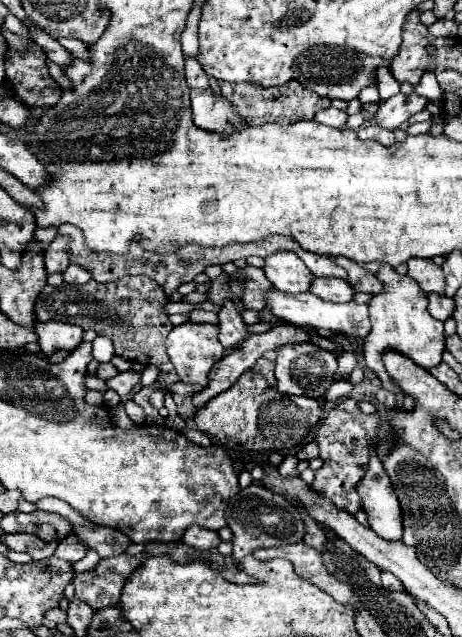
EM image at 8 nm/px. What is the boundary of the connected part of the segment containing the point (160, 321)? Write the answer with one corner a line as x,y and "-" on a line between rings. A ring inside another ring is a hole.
125,276
113,284
97,284
95,280
89,280
83,286
45,286
35,304
35,312
39,322
57,320
77,324
83,330
95,330
99,336
107,336
113,342
115,356
127,358
129,362
139,362
143,366
155,366
159,370
157,380
137,392
133,400
144,410
148,424
165,425
166,419
149,404
149,394
179,382
177,374
173,372
173,364
169,364
169,358
165,354
165,338
173,328
173,324
169,322
169,314
165,312
167,302
169,296
161,288
157,288
151,278

